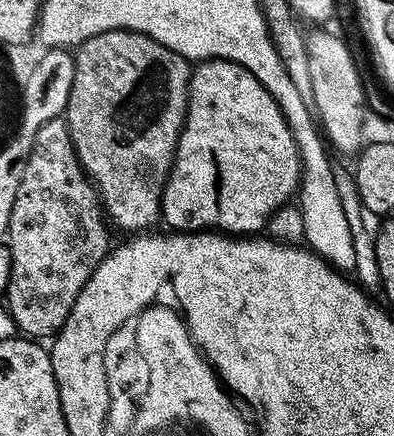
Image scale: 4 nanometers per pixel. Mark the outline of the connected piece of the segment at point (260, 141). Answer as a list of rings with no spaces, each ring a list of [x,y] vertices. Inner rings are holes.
[[[202,61],[191,70],[188,78],[188,114],[184,116],[184,130],[176,144],[176,157],[172,160],[172,169],[168,172],[168,182],[164,185],[164,193],[160,196],[160,215],[165,225],[172,231],[185,231],[184,229],[204,229],[225,235],[256,235],[267,226],[270,215],[278,207],[289,204],[297,196],[300,188],[300,156],[296,150],[294,139],[290,135],[288,120],[284,113],[274,103],[270,91],[250,75],[250,71],[243,69],[233,61]]]

